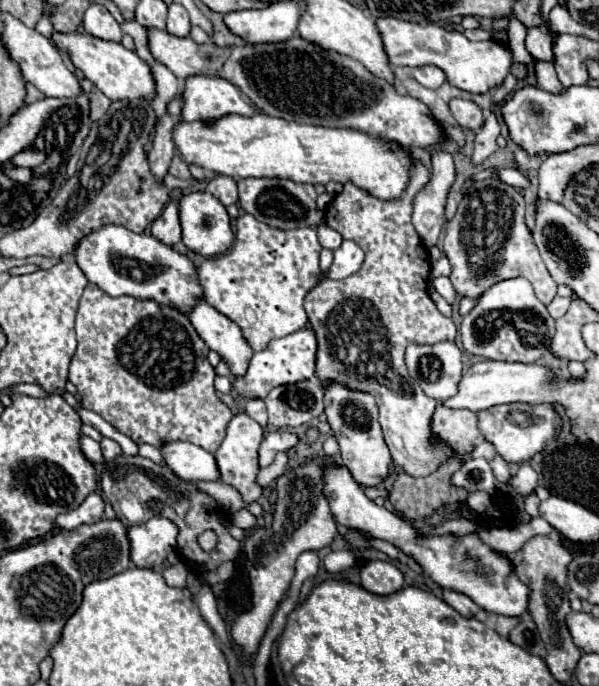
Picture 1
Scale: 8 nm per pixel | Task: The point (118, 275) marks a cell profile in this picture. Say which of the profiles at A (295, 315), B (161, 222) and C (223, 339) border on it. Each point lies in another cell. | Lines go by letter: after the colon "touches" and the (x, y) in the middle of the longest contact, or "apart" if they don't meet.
A: touches (200, 283)
B: touches (159, 239)
C: touches (194, 306)

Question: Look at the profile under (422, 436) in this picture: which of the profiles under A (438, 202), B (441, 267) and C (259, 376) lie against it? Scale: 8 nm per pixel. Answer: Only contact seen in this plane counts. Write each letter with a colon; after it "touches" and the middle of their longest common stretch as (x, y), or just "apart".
A: touches (412, 213)
B: touches (430, 270)
C: touches (317, 347)

